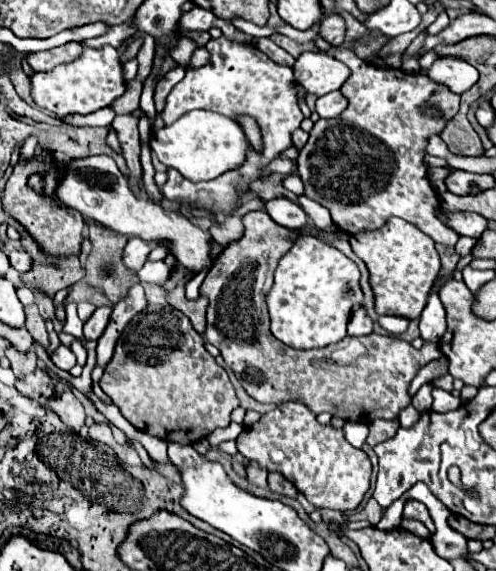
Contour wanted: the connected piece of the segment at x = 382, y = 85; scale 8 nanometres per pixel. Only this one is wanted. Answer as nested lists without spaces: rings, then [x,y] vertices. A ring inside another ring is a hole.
[[[341,50],[335,58],[351,70],[351,76],[341,86],[341,92],[349,98],[349,106],[333,120],[317,120],[309,132],[309,140],[297,158],[297,172],[305,184],[305,196],[325,206],[331,212],[333,224],[349,236],[377,230],[389,218],[397,216],[415,224],[435,242],[455,246],[461,236],[441,220],[441,204],[427,180],[423,154],[427,138],[439,134],[445,122],[459,110],[461,96],[445,84],[431,80],[425,72],[405,76],[397,68],[379,68],[361,60],[353,50]],[[421,102],[437,102],[445,114],[439,120],[425,118],[421,114]],[[337,162],[347,166],[341,166],[343,176],[331,172]],[[383,162],[391,162],[387,164],[391,166],[389,174]]]

